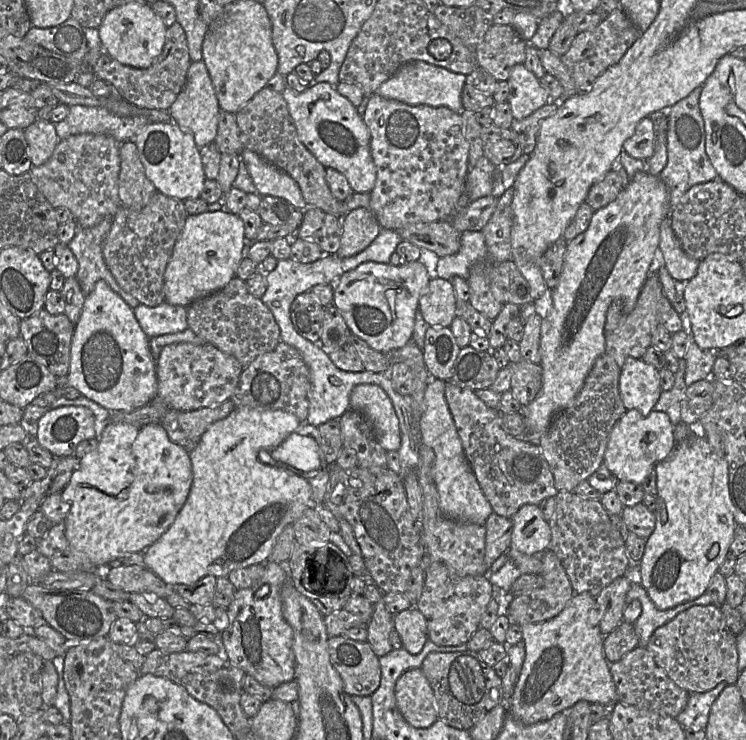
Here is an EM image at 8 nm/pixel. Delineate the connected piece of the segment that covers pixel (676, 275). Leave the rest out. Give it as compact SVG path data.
M669 215L660 226L658 248L665 267L674 280L689 281L695 276L700 260L690 257L682 249L671 227Z

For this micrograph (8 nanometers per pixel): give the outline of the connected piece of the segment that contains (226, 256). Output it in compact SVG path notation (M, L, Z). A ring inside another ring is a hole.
M225 207L222 211L189 215L164 273L165 302L187 308L194 301L221 290L236 276L238 266L243 259L242 251L245 243L243 221L238 214L225 211Z

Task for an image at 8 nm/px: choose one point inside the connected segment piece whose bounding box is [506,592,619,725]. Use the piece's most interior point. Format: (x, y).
(564, 663)

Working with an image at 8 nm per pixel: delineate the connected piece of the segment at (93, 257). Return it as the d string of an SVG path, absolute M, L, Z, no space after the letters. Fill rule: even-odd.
M104 222L96 229L78 227L75 236L67 244L79 264L75 278L85 296L92 292L97 281L105 280L134 309L141 303L118 285L106 264L103 238L108 232L109 222Z

